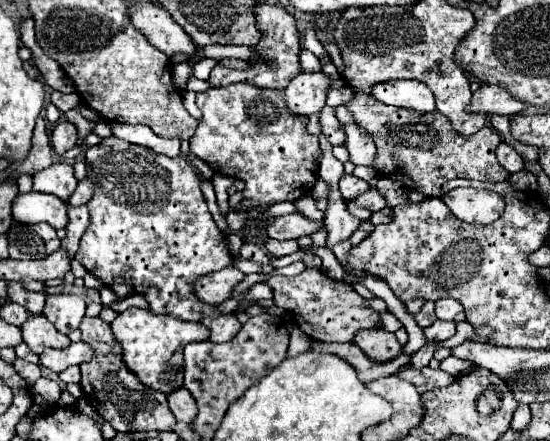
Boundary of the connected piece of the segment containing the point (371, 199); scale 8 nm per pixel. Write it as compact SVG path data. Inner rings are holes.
M370 188L368 192L352 198L352 200L344 200L346 204L354 204L354 206L360 206L360 208L366 208L370 212L376 212L376 210L382 210L386 206L386 200L380 196L380 192L376 188Z

